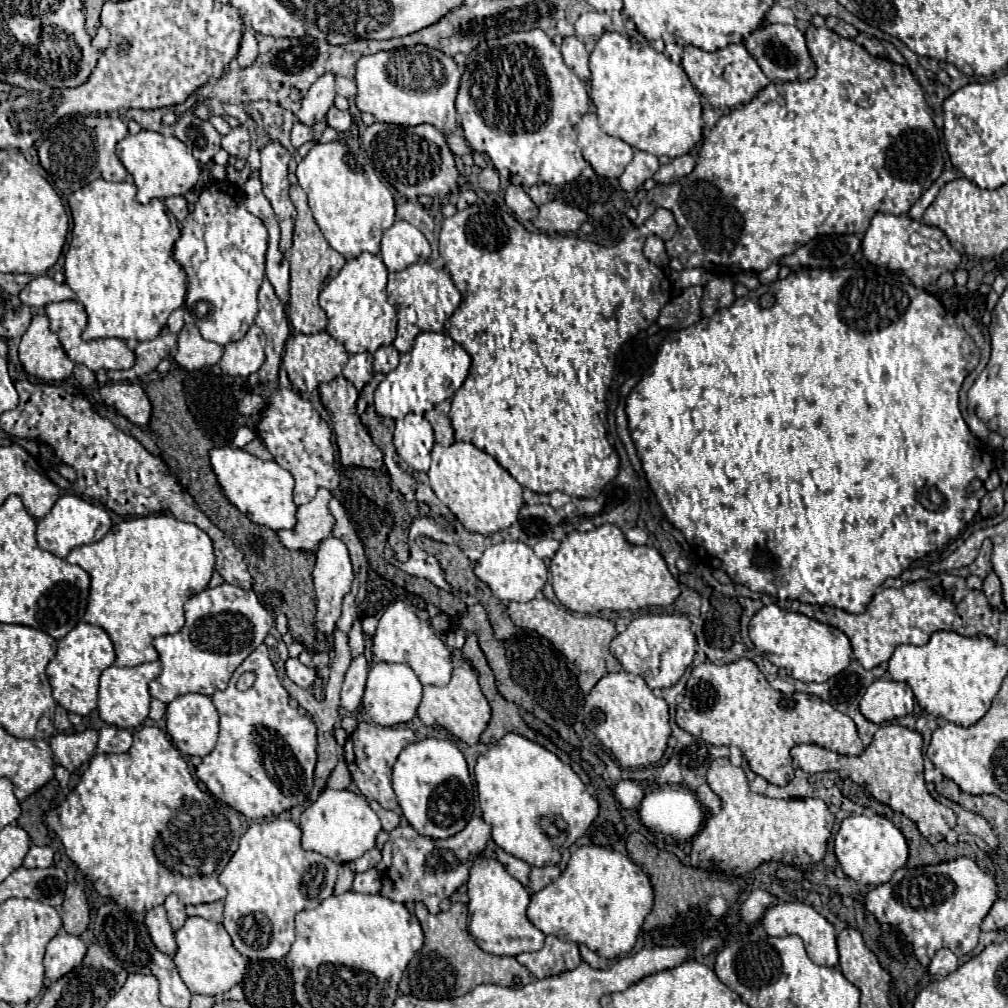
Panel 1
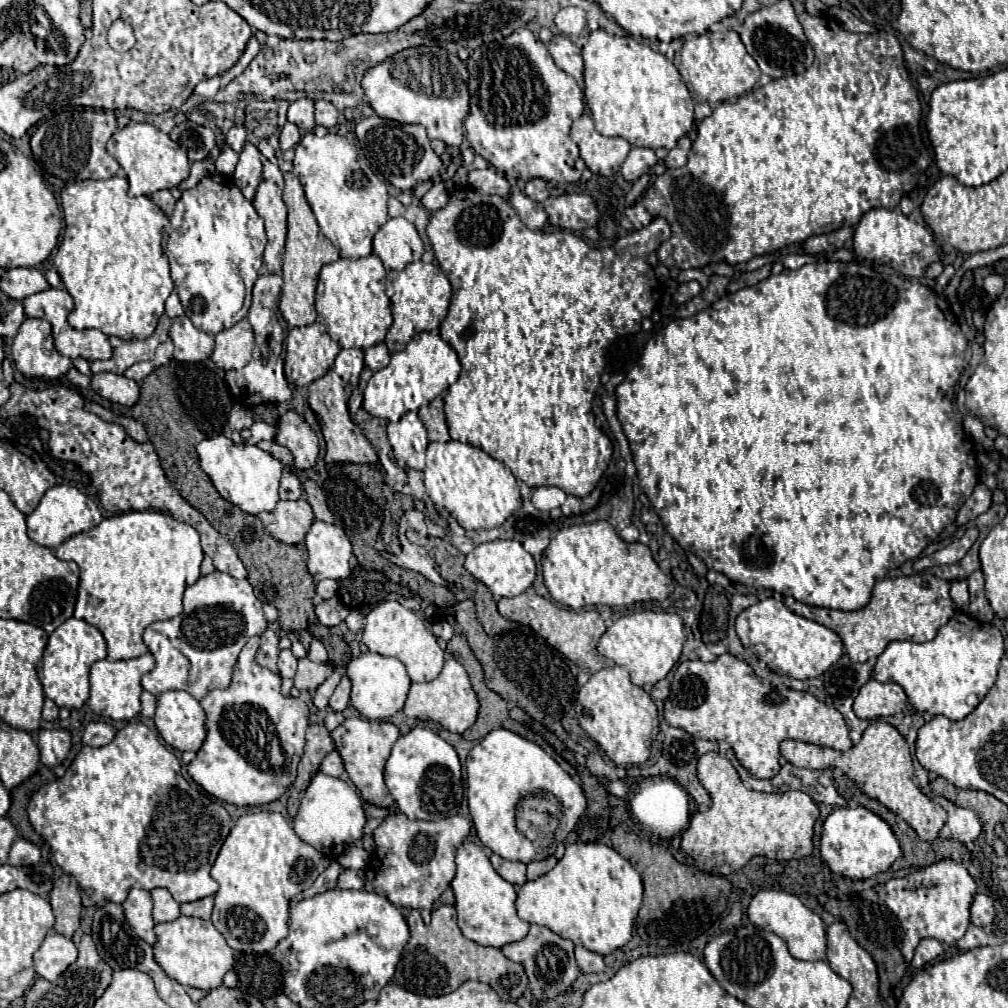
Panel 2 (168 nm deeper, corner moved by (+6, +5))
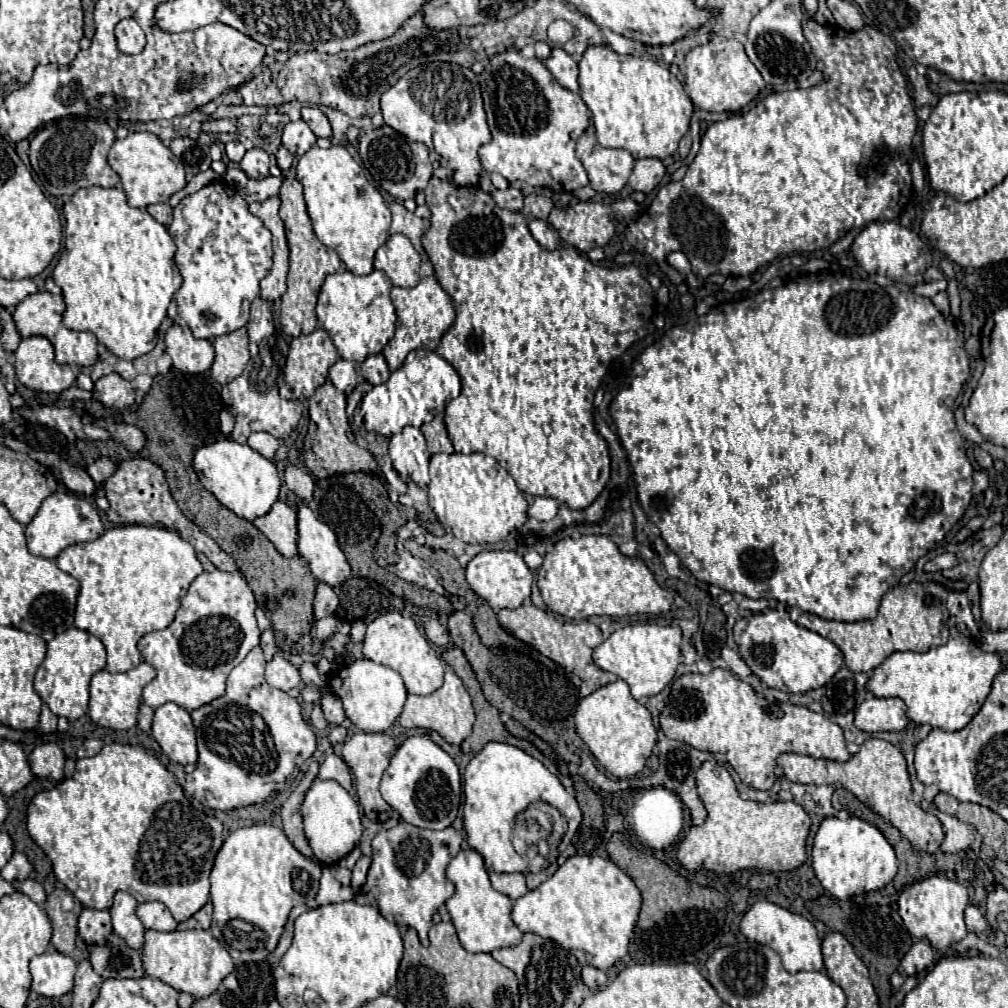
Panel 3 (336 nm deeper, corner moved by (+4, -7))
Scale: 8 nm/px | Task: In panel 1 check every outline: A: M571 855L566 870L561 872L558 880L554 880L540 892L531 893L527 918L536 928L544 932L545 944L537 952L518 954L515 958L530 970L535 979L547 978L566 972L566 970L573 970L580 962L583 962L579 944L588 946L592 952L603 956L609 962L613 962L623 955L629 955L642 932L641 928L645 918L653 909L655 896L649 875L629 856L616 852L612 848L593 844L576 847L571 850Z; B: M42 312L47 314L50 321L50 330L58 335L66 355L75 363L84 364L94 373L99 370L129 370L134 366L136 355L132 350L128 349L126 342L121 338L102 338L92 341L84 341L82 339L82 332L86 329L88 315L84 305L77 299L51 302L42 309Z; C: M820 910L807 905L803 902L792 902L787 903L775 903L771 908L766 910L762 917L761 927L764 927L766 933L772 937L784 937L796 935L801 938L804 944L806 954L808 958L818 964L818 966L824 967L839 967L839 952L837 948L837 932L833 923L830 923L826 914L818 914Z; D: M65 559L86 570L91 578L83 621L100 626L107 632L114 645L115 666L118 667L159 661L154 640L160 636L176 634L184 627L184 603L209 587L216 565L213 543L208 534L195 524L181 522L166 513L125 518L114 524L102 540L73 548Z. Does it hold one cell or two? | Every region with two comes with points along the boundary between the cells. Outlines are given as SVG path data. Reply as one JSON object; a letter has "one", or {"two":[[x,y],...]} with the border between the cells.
{"A":{"two":[[546,935],[555,935],[561,939],[575,941],[578,944]]},"B":"one","C":"one","D":"one"}

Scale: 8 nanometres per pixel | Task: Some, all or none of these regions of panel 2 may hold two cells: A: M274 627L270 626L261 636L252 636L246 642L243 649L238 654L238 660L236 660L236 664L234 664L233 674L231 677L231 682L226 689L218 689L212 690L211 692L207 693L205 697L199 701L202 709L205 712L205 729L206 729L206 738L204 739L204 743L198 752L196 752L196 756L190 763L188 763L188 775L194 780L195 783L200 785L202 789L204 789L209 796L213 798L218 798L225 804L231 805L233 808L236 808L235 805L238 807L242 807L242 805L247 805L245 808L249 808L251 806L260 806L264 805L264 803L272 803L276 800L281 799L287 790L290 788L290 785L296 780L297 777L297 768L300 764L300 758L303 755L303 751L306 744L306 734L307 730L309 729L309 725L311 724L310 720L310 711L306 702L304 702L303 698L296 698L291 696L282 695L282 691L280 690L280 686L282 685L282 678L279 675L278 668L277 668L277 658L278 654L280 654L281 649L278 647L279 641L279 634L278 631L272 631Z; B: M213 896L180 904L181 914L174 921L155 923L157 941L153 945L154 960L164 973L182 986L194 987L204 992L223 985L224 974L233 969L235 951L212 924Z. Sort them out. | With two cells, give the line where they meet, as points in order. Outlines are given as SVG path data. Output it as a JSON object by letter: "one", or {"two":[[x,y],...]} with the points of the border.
{"A":{"two":[[261,636],[255,659],[278,674]]},"B":{"two":[[181,914],[196,917],[210,920]]}}

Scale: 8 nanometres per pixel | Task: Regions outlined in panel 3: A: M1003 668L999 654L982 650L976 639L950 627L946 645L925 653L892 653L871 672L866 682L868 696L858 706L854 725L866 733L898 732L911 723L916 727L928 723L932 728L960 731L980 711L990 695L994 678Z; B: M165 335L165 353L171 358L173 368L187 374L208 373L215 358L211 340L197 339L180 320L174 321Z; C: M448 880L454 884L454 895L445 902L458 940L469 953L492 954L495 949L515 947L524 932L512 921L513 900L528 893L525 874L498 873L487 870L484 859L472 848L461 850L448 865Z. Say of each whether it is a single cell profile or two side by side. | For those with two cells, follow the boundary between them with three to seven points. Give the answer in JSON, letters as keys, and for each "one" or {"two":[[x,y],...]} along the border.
{"A":{"two":[[868,694],[898,697],[906,707],[905,714],[910,723]]},"B":"one","C":{"two":[[490,871],[488,873],[490,883],[512,900]]}}

